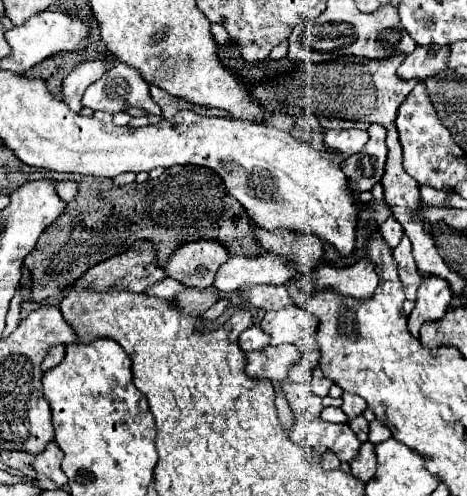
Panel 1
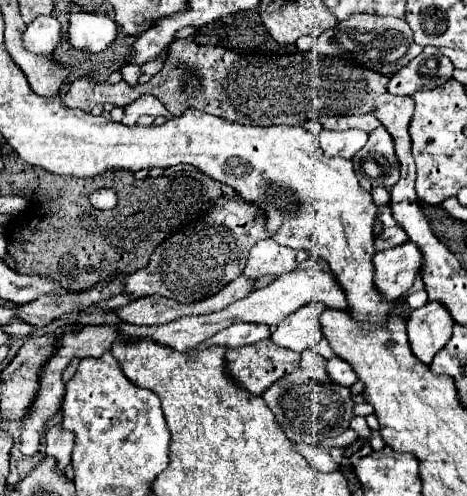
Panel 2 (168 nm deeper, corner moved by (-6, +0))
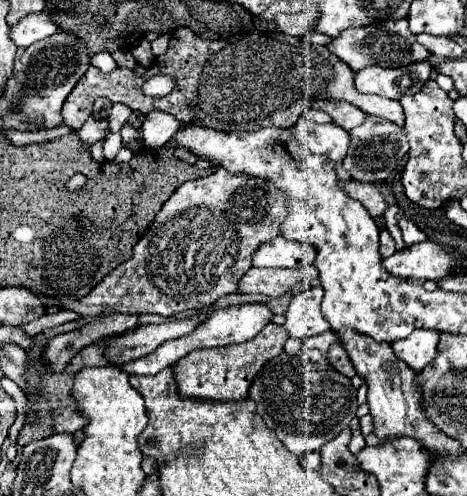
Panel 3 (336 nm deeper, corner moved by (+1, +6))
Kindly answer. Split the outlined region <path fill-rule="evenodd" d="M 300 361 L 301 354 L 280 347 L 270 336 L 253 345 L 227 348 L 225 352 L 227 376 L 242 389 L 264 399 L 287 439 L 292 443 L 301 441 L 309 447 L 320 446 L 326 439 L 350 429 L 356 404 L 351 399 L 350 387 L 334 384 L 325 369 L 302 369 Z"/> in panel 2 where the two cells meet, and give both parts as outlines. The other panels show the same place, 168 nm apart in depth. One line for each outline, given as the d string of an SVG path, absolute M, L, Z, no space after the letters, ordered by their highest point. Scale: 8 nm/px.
M271 337L258 341L253 345L246 345L245 347L227 348L225 352L225 364L227 376L235 382L236 385L242 387L249 393L256 396L261 396L272 383L282 379L283 376L288 375L299 366L301 361L301 354L280 347L272 341Z
M297 367L288 375L278 379L261 395L271 409L276 423L292 443L299 441L310 446L320 446L326 439L338 437L350 429L350 421L355 418L350 387L336 385L325 369Z

